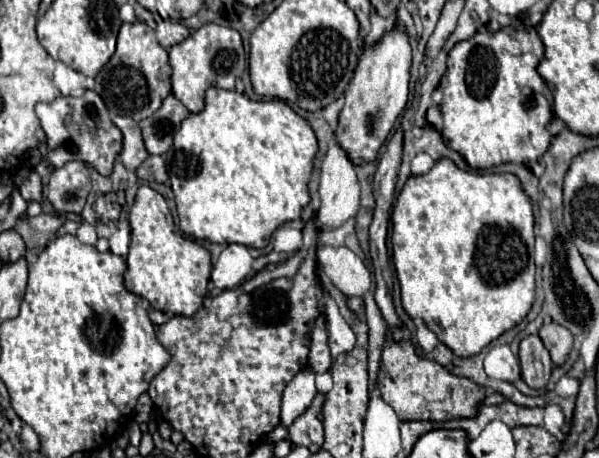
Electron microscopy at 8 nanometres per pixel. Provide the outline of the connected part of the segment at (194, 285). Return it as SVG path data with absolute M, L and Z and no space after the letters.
M147 184L139 188L135 204L129 212L129 220L131 220L131 244L127 254L127 272L123 276L125 288L141 298L147 298L155 310L173 312L177 316L193 316L197 308L203 304L203 298L207 294L207 284L211 274L211 254L194 239L183 236L181 231L175 229L173 216L169 212L165 198Z

